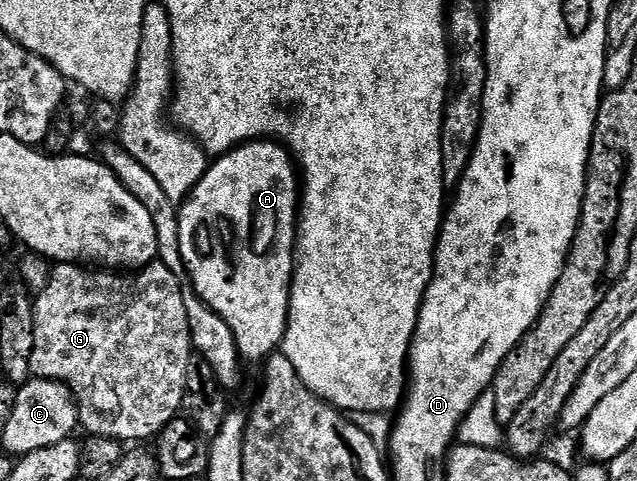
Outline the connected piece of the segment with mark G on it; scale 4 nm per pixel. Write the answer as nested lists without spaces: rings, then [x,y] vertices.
[[[154,260],[149,263],[148,266],[142,266],[136,272],[106,272],[101,268],[86,268],[81,264],[66,265],[57,264],[52,267],[49,275],[49,283],[43,289],[41,294],[36,295],[33,303],[33,323],[35,324],[35,348],[31,352],[31,360],[29,361],[29,372],[33,378],[45,378],[49,382],[62,382],[64,386],[67,386],[74,396],[74,399],[82,411],[93,410],[93,414],[97,417],[97,428],[95,428],[98,435],[105,435],[108,438],[113,438],[115,441],[122,444],[145,444],[150,440],[156,439],[160,435],[161,431],[168,426],[172,418],[178,417],[181,410],[181,401],[185,395],[185,381],[187,380],[187,364],[191,360],[191,356],[195,353],[193,348],[193,341],[191,340],[191,332],[189,331],[189,325],[187,324],[187,307],[183,305],[183,292],[181,291],[183,282],[182,279],[175,276],[175,272],[171,272],[171,268],[167,268],[159,260]]]

